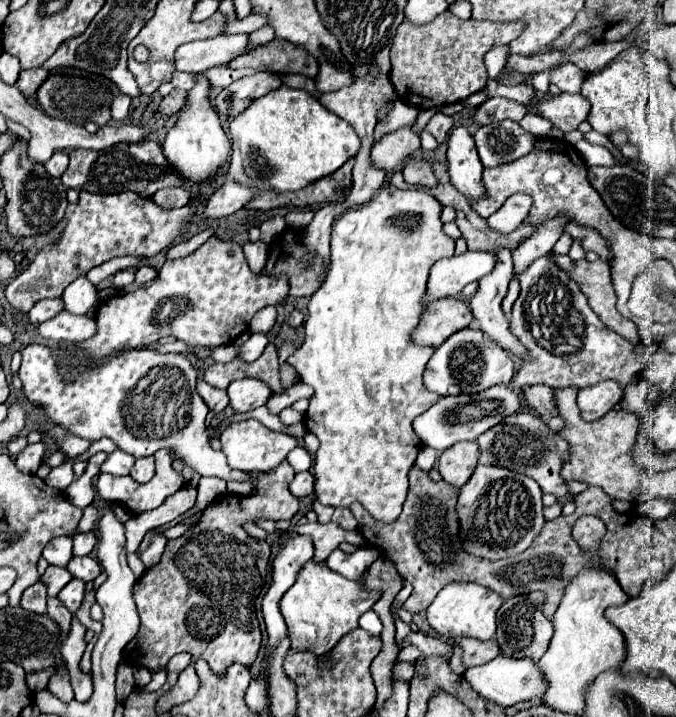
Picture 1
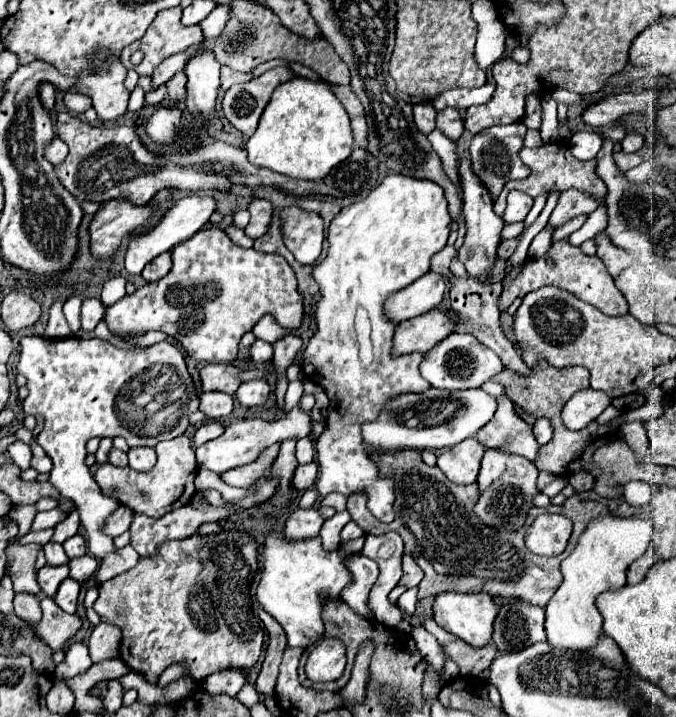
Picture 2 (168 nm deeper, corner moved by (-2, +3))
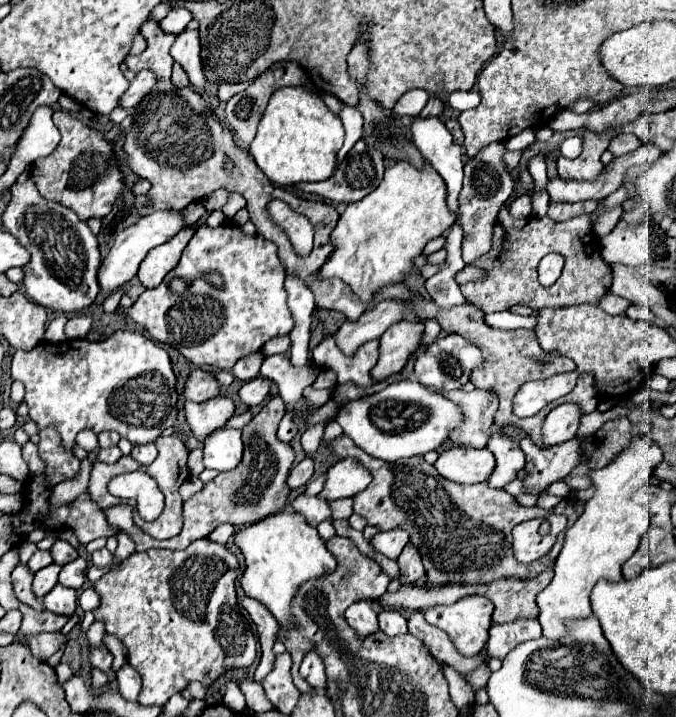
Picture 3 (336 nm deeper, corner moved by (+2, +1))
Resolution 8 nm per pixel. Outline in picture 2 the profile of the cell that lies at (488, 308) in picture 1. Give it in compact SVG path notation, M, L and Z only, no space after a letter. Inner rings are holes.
M463 159L459 163L459 173L461 173L461 185L463 185L463 213L465 213L467 233L465 233L463 247L457 251L457 257L467 267L469 275L487 279L491 275L491 267L497 261L503 219L495 215L493 201L491 201L491 197L487 197L487 189L483 189L483 185L479 185L479 181L475 181L475 173L471 173L469 159Z

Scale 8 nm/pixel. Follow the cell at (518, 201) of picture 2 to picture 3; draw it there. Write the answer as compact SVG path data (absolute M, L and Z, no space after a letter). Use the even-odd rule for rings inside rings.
M521 195L521 197L513 199L511 205L509 205L509 213L511 213L515 219L529 217L529 213L531 213L531 197L529 197L529 195Z

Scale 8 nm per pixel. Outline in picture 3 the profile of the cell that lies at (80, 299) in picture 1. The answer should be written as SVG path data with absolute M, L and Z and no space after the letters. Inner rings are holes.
M61 313L61 315L57 315L51 323L49 323L49 327L47 327L47 331L45 331L45 341L51 341L51 343L61 343L61 341L65 341L67 337L65 337L65 323L69 321L69 317L65 315L65 313Z

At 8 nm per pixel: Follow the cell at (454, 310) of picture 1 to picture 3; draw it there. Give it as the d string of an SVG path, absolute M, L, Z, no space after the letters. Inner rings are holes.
M399 321L391 325L379 337L379 361L371 375L381 381L393 373L399 373L405 367L411 351L419 347L423 331L425 325L421 321Z

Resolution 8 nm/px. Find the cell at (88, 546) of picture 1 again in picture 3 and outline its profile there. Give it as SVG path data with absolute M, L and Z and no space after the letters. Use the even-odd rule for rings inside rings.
M57 539L55 545L53 545L49 551L51 551L51 555L53 555L53 561L59 563L59 565L65 565L65 563L73 561L75 557L79 557L79 553L77 553L67 541L63 541L63 539Z

